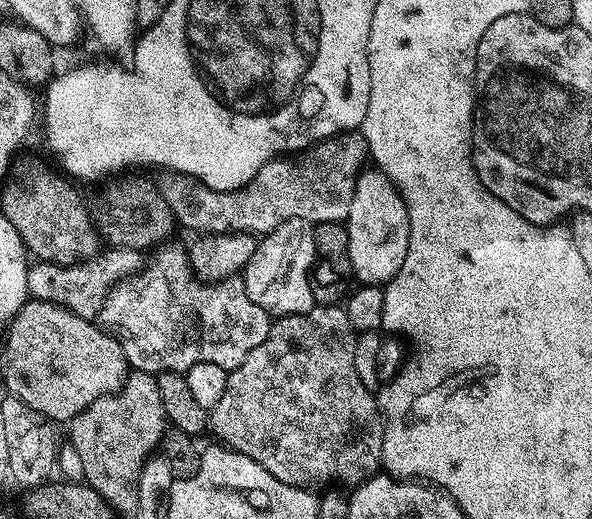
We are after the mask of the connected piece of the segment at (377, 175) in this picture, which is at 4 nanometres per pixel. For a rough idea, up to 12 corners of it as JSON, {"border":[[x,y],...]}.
{"border":[[378,167],[355,177],[345,221],[360,285],[385,286],[409,250],[409,214]]}

